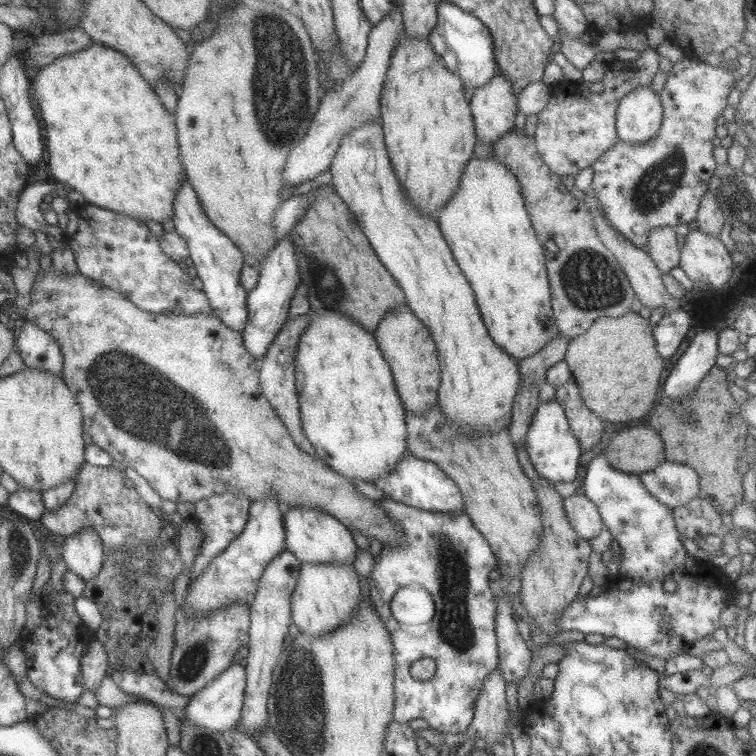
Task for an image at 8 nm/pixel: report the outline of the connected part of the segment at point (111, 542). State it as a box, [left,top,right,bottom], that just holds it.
[36,461,163,554]

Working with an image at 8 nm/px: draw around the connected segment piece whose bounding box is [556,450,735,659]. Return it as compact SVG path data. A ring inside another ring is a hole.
M603 450L591 458L584 470L585 478L580 492L595 504L603 526L609 529L612 540L615 540L621 549L617 573L619 583L618 589L607 590L606 597L577 596L556 620L559 630L578 630L584 635L602 634L604 637L615 637L639 653L668 659L674 656L679 647L711 636L717 628L723 628L720 624L720 613L728 602L732 602L735 593L731 594L731 590L727 590L727 584L723 580L703 578L699 582L697 564L694 558L689 558L679 540L680 535L674 525L672 510L647 493L637 476L611 468L605 460ZM668 578L673 579L676 584L674 592L671 593L665 592L661 586Z

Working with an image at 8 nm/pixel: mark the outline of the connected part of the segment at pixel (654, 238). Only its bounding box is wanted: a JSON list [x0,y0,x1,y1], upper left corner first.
[646,226,680,274]

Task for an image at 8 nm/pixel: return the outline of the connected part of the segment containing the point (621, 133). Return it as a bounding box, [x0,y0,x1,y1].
[615,87,662,143]

